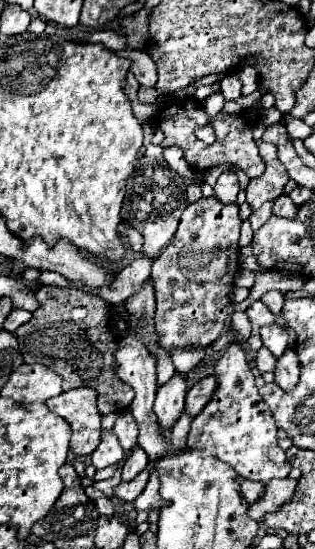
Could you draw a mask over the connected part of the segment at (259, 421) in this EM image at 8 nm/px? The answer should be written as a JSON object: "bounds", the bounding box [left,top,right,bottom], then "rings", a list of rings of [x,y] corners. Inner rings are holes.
{"bounds":[186,343,292,483],"rings":[[[232,343],[216,361],[214,377],[218,379],[218,391],[214,391],[210,403],[206,403],[202,413],[192,421],[186,441],[188,449],[208,449],[210,455],[232,465],[240,477],[250,481],[268,483],[270,479],[288,477],[292,467],[278,445],[278,427],[268,405],[258,393],[246,353],[238,343]]]}

